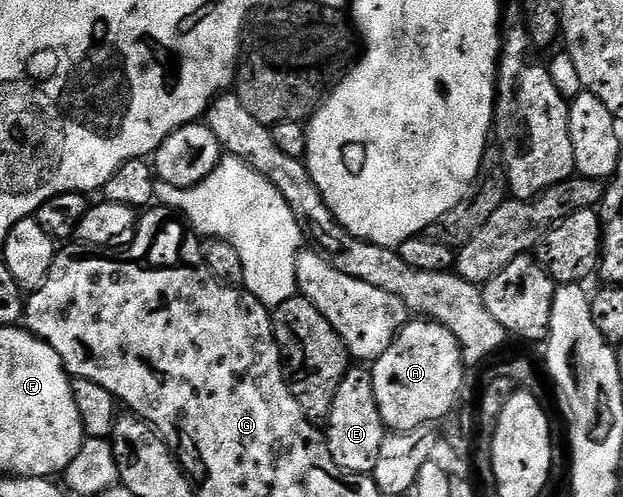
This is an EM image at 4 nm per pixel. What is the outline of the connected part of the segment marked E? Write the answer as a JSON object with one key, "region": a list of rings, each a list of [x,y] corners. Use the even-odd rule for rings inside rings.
{"region":[[[364,367],[349,368],[342,379],[342,387],[338,387],[338,395],[334,395],[334,407],[326,422],[326,440],[334,463],[346,471],[371,475],[385,436],[378,403],[374,399],[371,372]]]}

